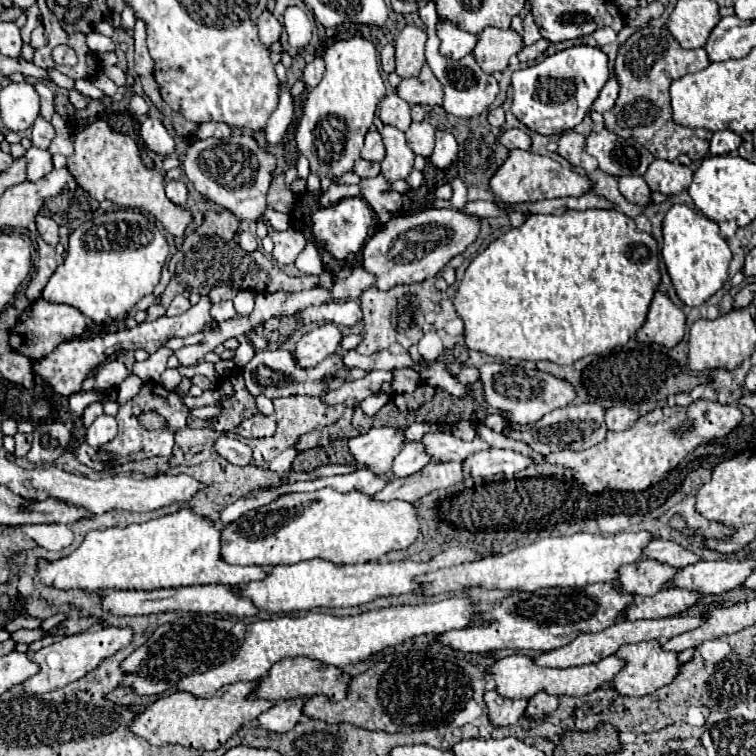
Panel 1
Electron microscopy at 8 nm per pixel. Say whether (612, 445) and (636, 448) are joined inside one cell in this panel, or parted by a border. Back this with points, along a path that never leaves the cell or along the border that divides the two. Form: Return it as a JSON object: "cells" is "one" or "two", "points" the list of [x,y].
{"cells":"one","points":[[624,449]]}

